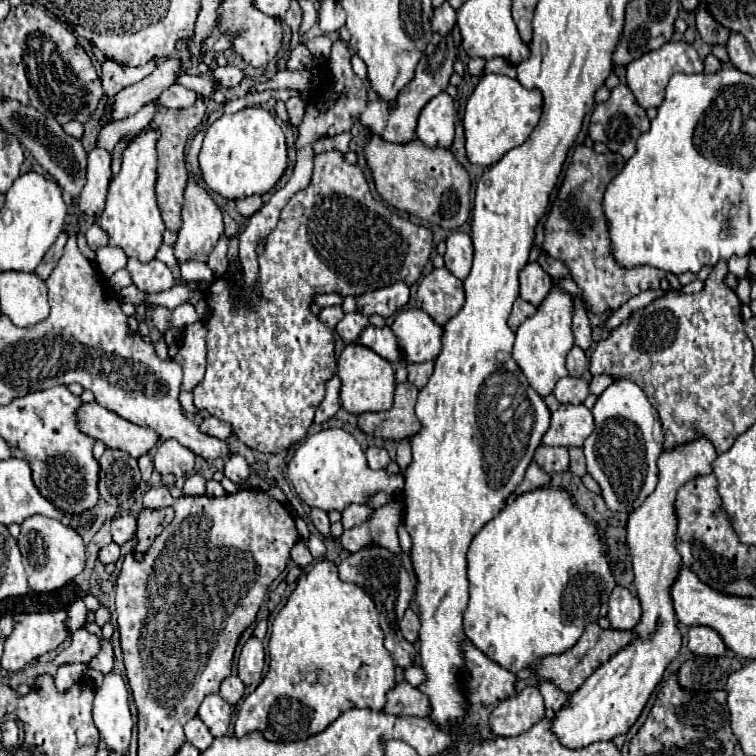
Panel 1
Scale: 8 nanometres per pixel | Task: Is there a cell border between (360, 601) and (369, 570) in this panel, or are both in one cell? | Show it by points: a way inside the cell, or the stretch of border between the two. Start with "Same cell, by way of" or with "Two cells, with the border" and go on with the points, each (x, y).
Two cells, with the border (338, 566), (338, 574), (341, 581), (355, 583), (375, 602), (379, 614), (379, 623), (384, 633), (384, 646), (392, 655), (396, 666)

